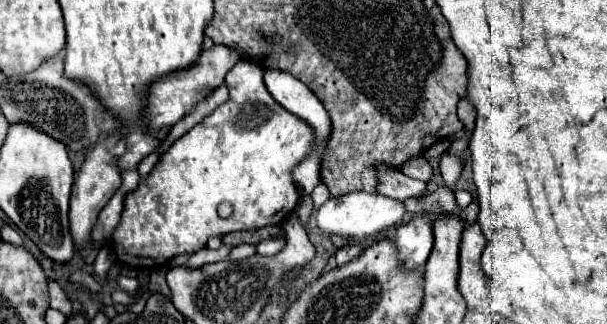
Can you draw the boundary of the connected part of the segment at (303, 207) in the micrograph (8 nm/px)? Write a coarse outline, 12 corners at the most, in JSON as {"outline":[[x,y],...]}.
{"outline":[[303,195],[297,215],[306,225],[313,211],[310,195]]}

